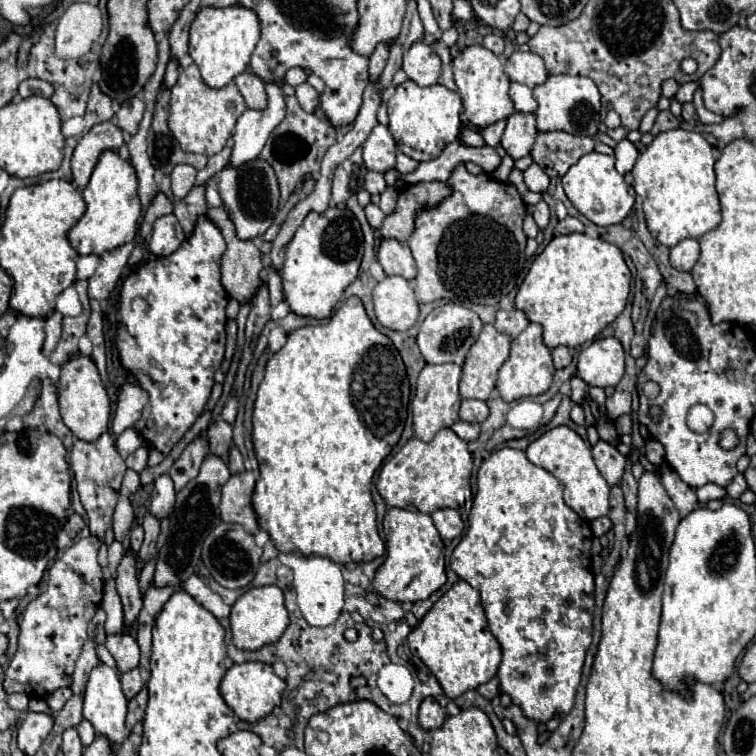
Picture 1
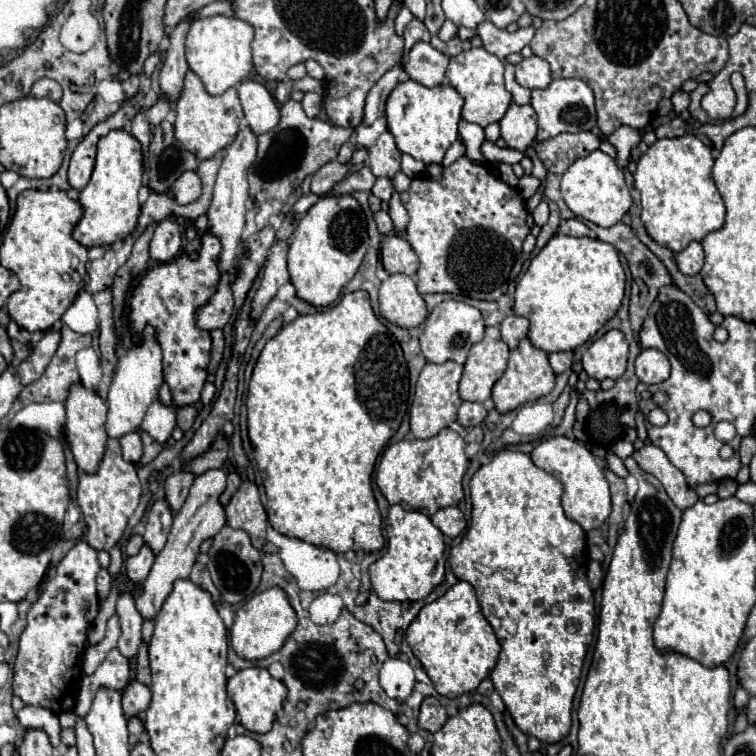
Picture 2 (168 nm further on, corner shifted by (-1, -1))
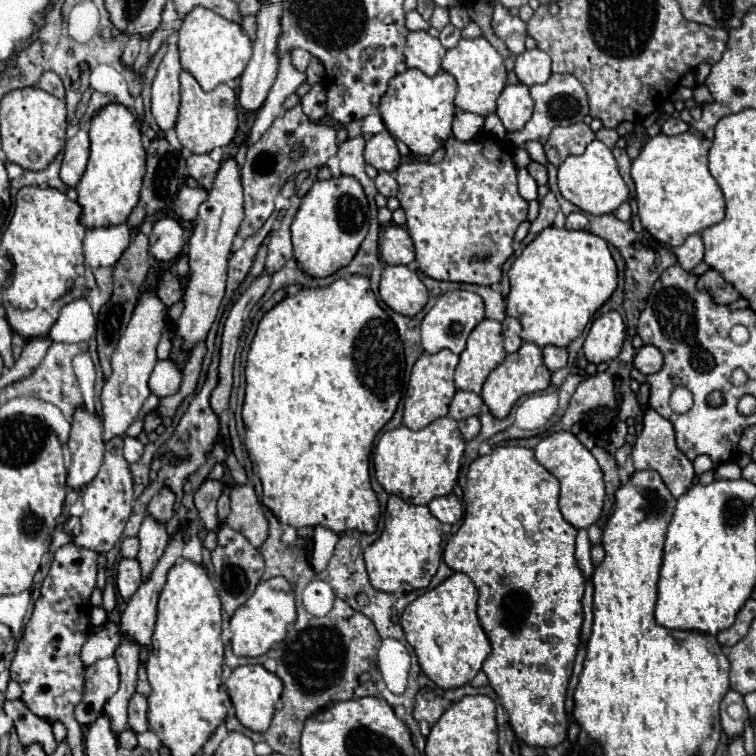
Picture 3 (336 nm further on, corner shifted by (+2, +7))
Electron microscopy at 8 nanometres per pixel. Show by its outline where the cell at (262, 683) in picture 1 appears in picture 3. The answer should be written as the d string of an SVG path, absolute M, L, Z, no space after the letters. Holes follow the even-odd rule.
M247 664L247 666L235 668L231 672L229 680L225 682L225 686L227 686L227 692L231 696L233 708L237 712L237 720L253 732L265 732L271 724L271 718L275 712L275 702L279 700L281 690L283 690L281 680L275 674L267 672L261 664Z

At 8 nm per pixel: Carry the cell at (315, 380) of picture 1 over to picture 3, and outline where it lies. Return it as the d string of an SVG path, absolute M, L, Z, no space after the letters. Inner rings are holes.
M353 274L347 278L337 278L329 286L313 286L313 288L301 288L295 296L285 296L281 302L277 302L269 312L263 314L257 334L251 342L247 364L245 364L245 404L243 404L243 422L245 422L245 446L249 452L249 458L253 462L253 472L259 476L263 484L263 504L279 518L279 522L301 528L301 526L325 526L337 534L355 530L355 532L375 532L379 522L379 500L371 488L371 476L369 476L369 458L371 448L377 432L391 420L395 414L395 408L403 396L403 376L405 376L405 356L403 356L403 344L397 332L397 326L389 318L389 314L379 306L375 294L371 292L371 284L367 276Z

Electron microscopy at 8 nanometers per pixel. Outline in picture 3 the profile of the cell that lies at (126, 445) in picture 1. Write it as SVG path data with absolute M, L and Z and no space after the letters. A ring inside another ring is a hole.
M123 438L125 448L123 448L123 456L127 462L137 462L143 454L143 444L137 438Z

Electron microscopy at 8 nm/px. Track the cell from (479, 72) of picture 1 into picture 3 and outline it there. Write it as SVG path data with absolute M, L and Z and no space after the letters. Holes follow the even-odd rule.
M483 36L475 38L475 40L461 38L455 48L447 50L447 54L443 56L441 68L445 72L453 74L457 84L459 84L457 98L455 98L455 106L459 110L479 114L479 116L489 116L495 112L497 96L501 94L501 90L507 84L507 70L503 66L501 54Z

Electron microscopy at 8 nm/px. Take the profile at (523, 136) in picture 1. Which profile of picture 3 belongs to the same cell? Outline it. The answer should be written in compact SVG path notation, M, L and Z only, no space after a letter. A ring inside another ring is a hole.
M517 82L507 84L497 98L497 116L501 118L507 132L521 130L533 114L533 100L529 96L529 86Z

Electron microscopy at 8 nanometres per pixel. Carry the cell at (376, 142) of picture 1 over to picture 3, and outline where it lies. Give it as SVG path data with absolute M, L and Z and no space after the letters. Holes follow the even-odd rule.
M389 132L375 134L371 140L367 140L365 146L365 160L375 166L379 172L395 172L397 166L401 164L401 154L397 150L395 140L391 138Z

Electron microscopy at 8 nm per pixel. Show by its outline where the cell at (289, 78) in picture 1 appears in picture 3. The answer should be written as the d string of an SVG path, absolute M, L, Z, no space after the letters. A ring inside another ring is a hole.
M295 48L293 50L293 66L299 70L299 72L305 72L307 70L307 64L311 60L311 54L307 50L301 50L301 48Z

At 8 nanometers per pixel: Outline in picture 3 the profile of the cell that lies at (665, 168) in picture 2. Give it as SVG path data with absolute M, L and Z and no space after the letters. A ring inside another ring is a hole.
M691 132L677 134L677 136L665 136L657 134L647 140L647 144L641 148L639 156L631 164L631 176L635 182L637 192L637 210L643 228L661 244L669 248L677 248L685 242L689 234L703 232L705 228L717 224L725 216L725 198L717 184L717 180L711 176L707 168L707 150L701 144L701 138L697 138Z

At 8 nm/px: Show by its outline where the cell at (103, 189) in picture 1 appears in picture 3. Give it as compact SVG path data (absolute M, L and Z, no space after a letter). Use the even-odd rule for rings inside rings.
M119 102L103 106L89 122L89 140L91 156L85 174L77 184L77 202L83 208L81 222L87 228L123 224L139 202L141 180L145 176L145 148L141 144L141 130L135 114Z

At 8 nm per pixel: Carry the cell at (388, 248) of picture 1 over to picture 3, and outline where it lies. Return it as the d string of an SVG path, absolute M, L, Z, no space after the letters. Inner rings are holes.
M389 224L379 236L381 258L387 264L409 264L415 260L415 248L409 232L403 226Z

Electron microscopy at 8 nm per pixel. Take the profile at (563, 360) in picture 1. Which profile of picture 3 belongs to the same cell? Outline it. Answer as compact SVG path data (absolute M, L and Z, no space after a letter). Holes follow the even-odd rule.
M545 346L543 348L543 358L545 358L545 366L555 372L559 368L563 368L567 364L567 348L559 348L559 346Z

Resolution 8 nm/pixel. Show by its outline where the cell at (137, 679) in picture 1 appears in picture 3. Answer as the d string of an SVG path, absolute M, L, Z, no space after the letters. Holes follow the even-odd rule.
M135 694L129 702L129 728L135 734L147 730L147 698L141 694Z

